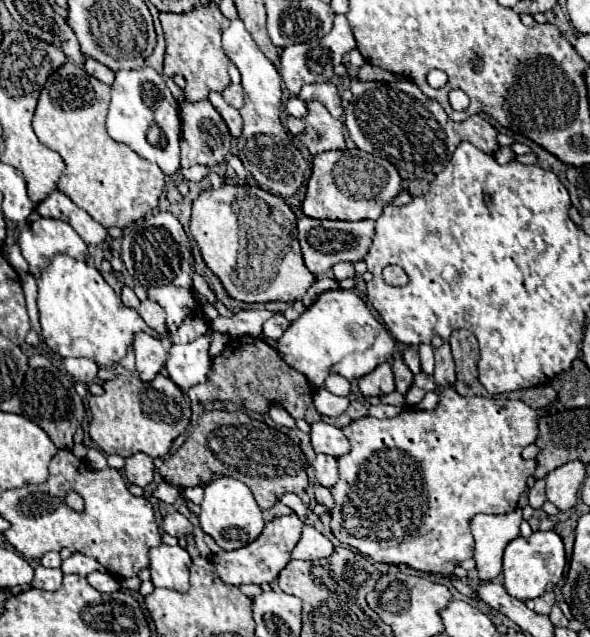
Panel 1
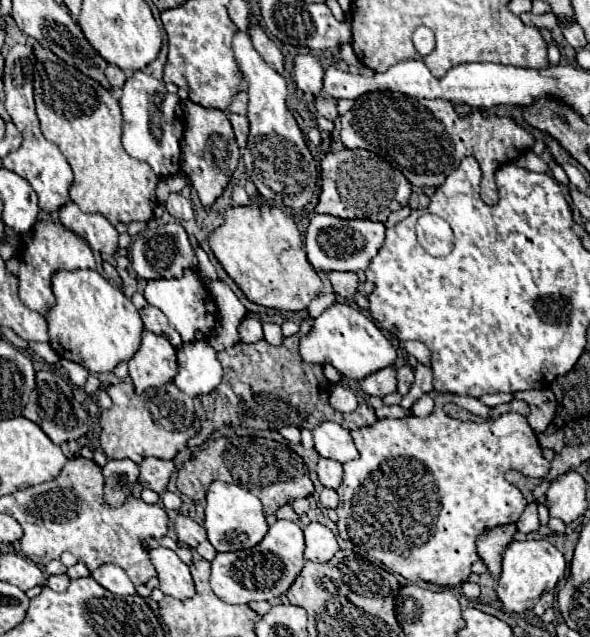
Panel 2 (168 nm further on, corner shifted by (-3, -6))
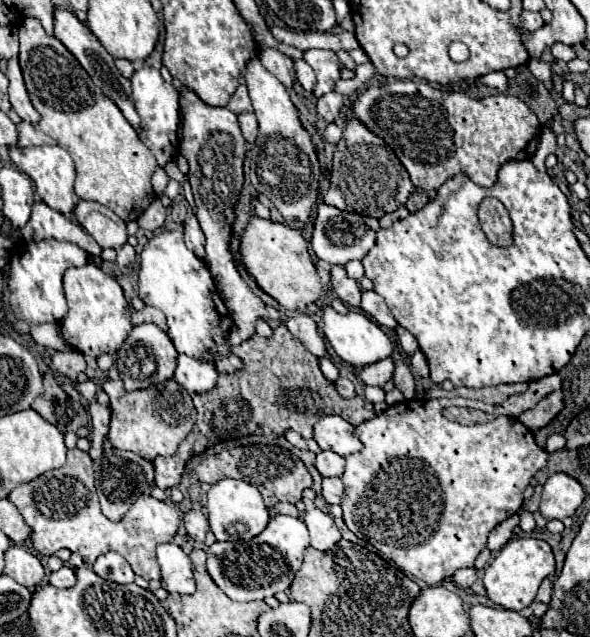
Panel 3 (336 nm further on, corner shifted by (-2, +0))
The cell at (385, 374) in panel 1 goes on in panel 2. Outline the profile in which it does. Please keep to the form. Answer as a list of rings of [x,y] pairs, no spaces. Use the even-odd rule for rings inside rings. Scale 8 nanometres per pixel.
[[[385,367],[361,381],[361,389],[367,395],[385,397],[389,393],[397,391],[397,379],[395,379],[395,367]]]

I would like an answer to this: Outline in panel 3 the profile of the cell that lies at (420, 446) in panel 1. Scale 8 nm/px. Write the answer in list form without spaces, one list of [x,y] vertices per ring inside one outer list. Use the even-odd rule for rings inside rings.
[[[412,399],[412,401],[396,403],[396,405],[388,407],[384,413],[368,419],[368,421],[362,421],[360,425],[356,425],[356,435],[364,443],[364,449],[360,453],[354,453],[354,455],[346,457],[346,469],[342,473],[342,481],[344,481],[342,509],[344,509],[344,521],[348,525],[348,529],[352,533],[356,533],[360,539],[364,539],[366,543],[370,543],[372,547],[376,547],[386,559],[394,561],[404,573],[410,573],[410,575],[422,579],[426,585],[436,585],[436,583],[452,577],[454,571],[458,571],[462,567],[472,567],[474,565],[478,553],[486,547],[488,533],[498,523],[502,523],[504,519],[512,517],[522,507],[522,501],[524,501],[522,493],[524,493],[526,485],[530,483],[530,477],[540,467],[544,467],[546,461],[548,461],[548,453],[536,445],[532,433],[518,419],[498,415],[490,423],[482,423],[482,425],[460,425],[460,423],[448,421],[442,415],[444,407],[446,407],[446,399],[434,399],[434,401]],[[424,465],[428,465],[432,471],[424,471]],[[432,473],[434,473],[436,479],[432,479]]]

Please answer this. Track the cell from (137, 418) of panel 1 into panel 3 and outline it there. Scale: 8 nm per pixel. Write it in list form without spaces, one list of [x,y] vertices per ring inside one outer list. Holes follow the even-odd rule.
[[[174,379],[166,381],[164,385],[154,385],[142,391],[126,391],[122,381],[106,381],[102,389],[110,397],[110,433],[108,441],[116,449],[128,449],[138,453],[140,457],[152,461],[158,455],[170,457],[176,453],[178,445],[184,441],[184,437],[192,431],[192,413],[194,405],[186,389],[182,389]]]

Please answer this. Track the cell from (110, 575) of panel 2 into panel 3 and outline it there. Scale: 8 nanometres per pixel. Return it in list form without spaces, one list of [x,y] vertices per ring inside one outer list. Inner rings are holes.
[[[114,551],[102,553],[94,563],[94,571],[102,579],[108,579],[114,583],[132,583],[134,581],[132,567],[120,553],[114,553]]]

